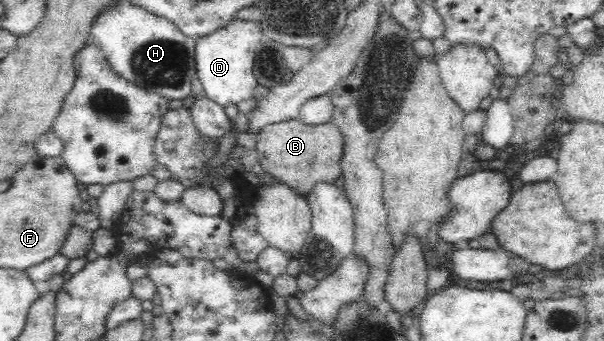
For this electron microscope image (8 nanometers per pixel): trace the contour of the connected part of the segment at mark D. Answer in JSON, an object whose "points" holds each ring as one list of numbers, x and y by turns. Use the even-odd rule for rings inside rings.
{"points":[[237,17,233,18,229,24,222,28,216,29,205,37,196,40,195,64,197,77,203,85,205,97,223,108,229,105,236,105,240,101,248,100,253,97,253,89,258,85,255,78,253,67,256,56,256,47,264,41,262,29,256,21,242,20]]}

